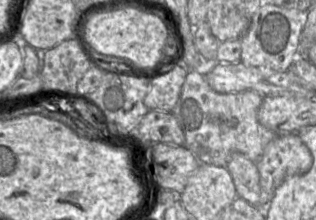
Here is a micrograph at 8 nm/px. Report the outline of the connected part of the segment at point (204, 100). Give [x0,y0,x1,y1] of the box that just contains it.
[171,69,277,167]

